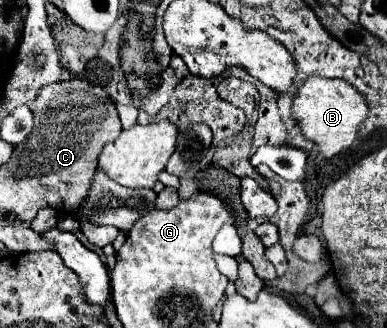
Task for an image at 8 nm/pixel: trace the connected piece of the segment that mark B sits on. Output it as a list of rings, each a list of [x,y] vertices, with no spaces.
[[[306,76],[292,98],[292,118],[300,126],[306,140],[312,140],[324,158],[332,158],[338,152],[350,148],[356,138],[358,126],[368,114],[366,100],[344,80],[330,80],[320,76]]]

